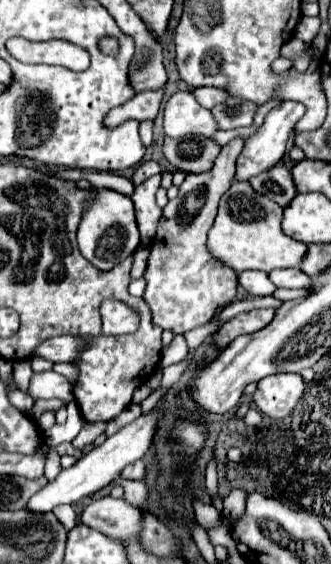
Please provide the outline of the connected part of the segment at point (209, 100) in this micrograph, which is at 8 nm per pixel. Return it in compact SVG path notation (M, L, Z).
M207 86L207 88L195 88L193 90L197 94L197 100L201 106L205 106L207 110L211 110L213 106L217 106L217 102L225 102L225 98L229 98L227 90L217 90L215 86Z

